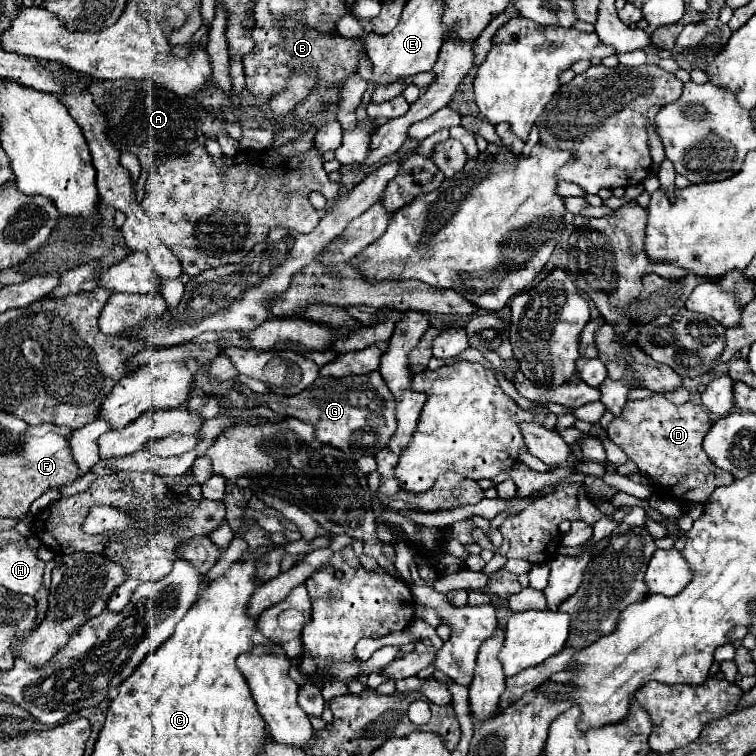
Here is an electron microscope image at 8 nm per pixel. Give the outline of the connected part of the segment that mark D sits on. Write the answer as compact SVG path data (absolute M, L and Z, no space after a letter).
M655 393L643 401L627 401L621 417L609 423L609 439L619 445L625 455L637 463L637 467L657 485L661 491L669 491L669 497L677 503L707 503L709 495L723 485L733 483L733 475L717 469L705 455L701 443L711 429L711 419L705 407L669 403L661 393Z

